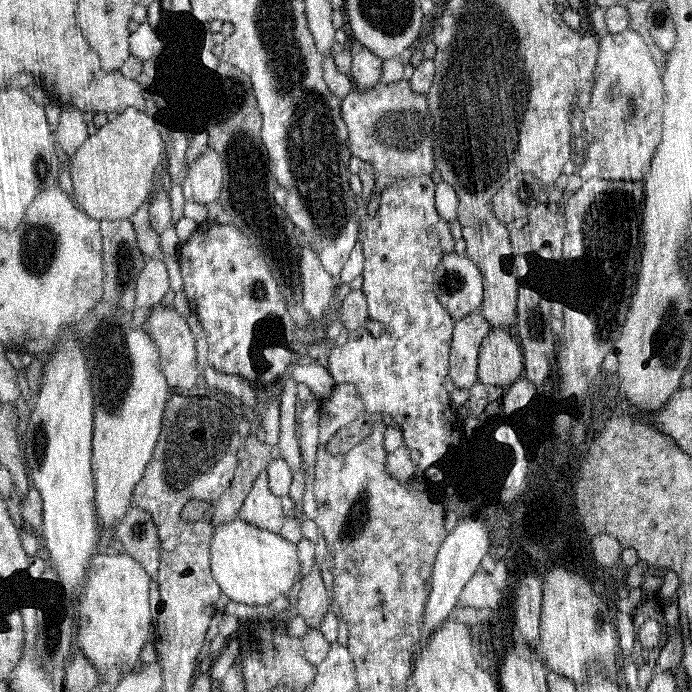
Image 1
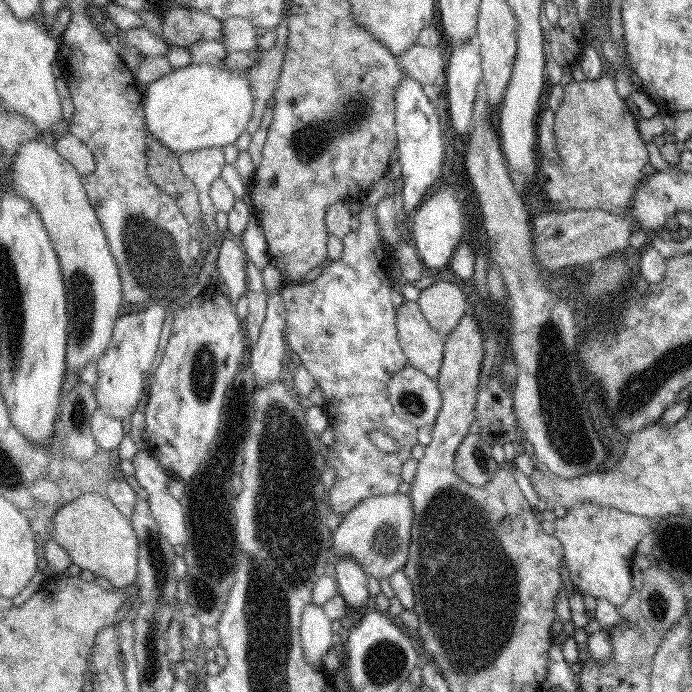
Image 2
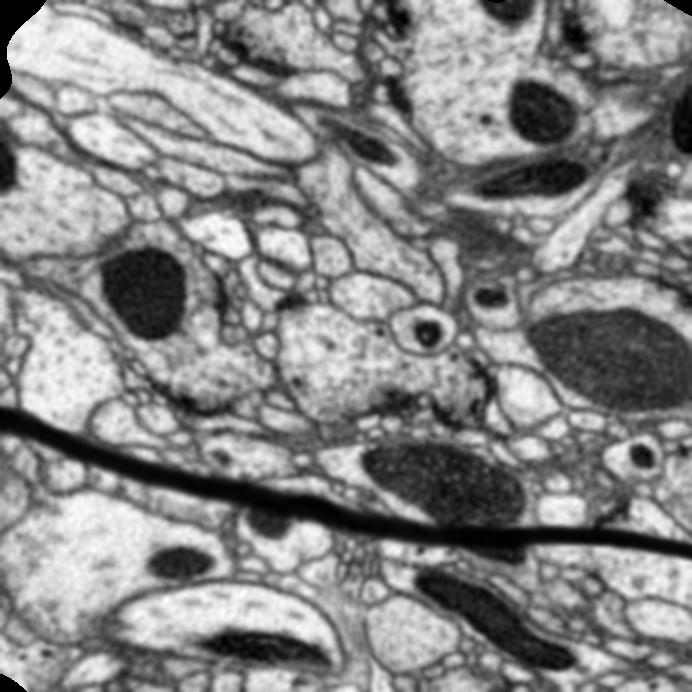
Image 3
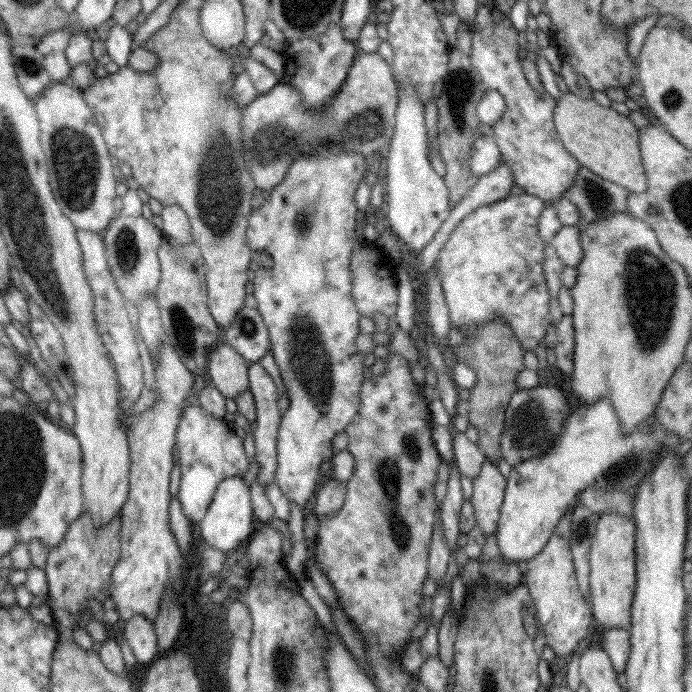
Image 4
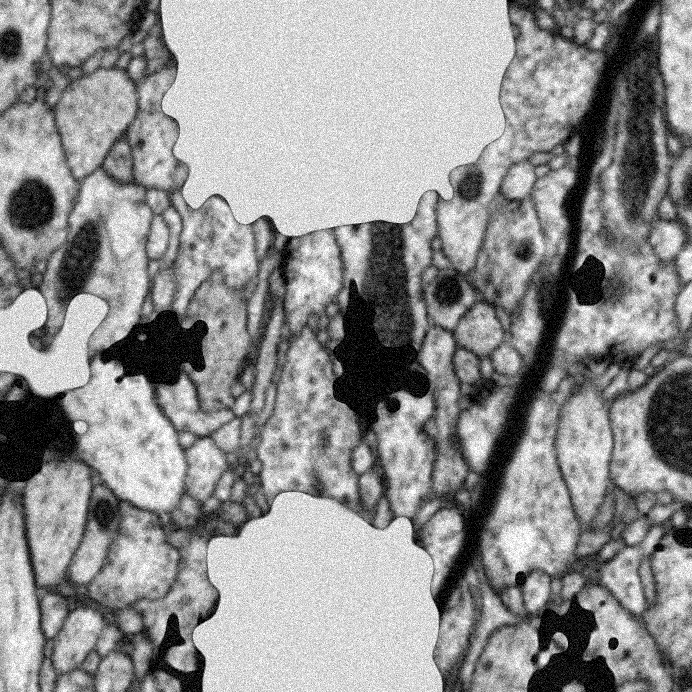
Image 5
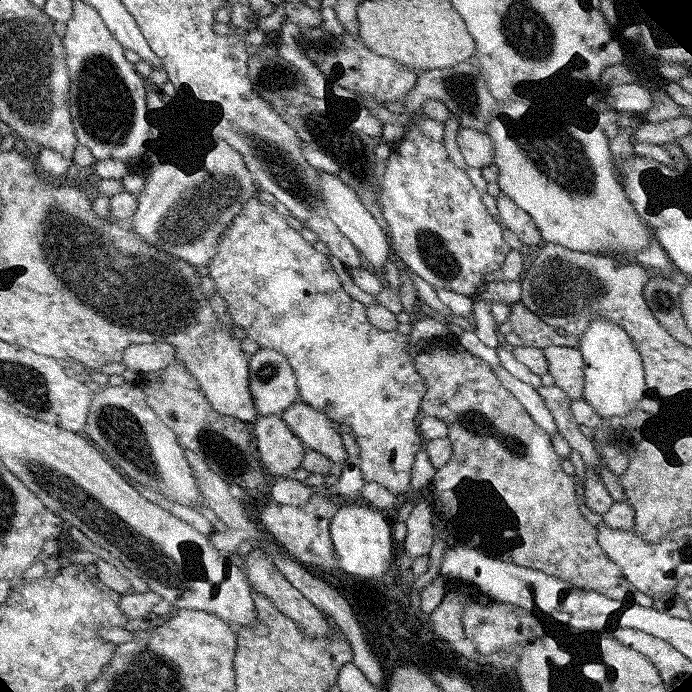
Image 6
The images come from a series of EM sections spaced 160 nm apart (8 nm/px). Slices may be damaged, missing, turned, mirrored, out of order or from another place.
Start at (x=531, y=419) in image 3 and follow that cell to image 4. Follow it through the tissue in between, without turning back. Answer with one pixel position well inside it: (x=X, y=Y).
(x=275, y=132)

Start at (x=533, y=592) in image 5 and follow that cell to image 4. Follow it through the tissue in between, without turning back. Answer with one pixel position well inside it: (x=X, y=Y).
(x=140, y=635)

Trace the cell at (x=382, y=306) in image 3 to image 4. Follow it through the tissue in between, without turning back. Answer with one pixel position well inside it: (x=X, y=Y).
(x=265, y=391)

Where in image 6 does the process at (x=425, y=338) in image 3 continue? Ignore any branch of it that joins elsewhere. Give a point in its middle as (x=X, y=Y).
(x=273, y=384)

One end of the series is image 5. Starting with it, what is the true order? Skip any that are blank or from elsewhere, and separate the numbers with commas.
5, 4, 6, 1, 2, 3

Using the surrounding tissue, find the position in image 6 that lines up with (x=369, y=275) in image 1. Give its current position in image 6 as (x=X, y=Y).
(x=341, y=291)

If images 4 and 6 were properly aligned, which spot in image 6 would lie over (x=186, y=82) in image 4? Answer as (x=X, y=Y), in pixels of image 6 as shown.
(x=42, y=259)

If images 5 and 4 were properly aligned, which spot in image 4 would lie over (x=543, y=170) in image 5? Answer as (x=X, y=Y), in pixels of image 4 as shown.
(x=154, y=201)

